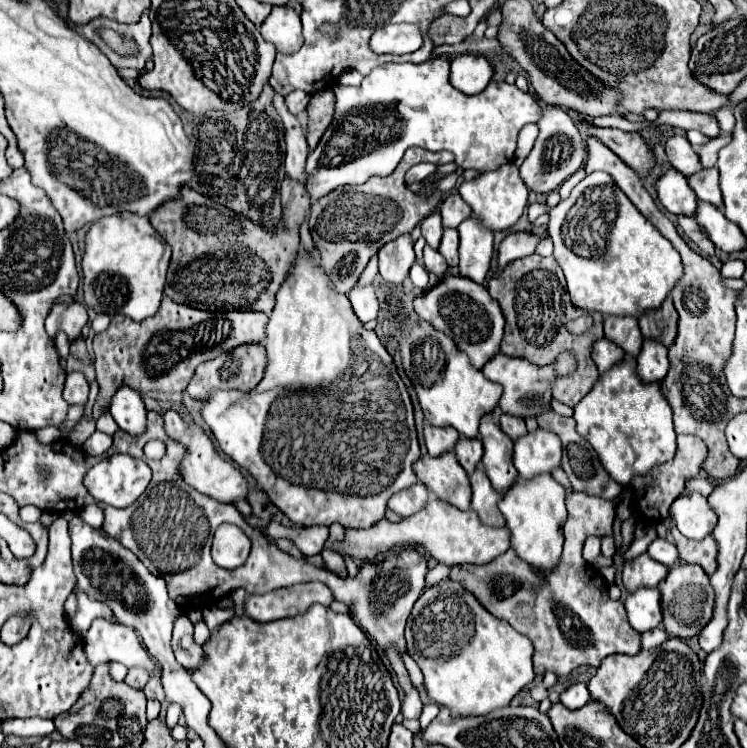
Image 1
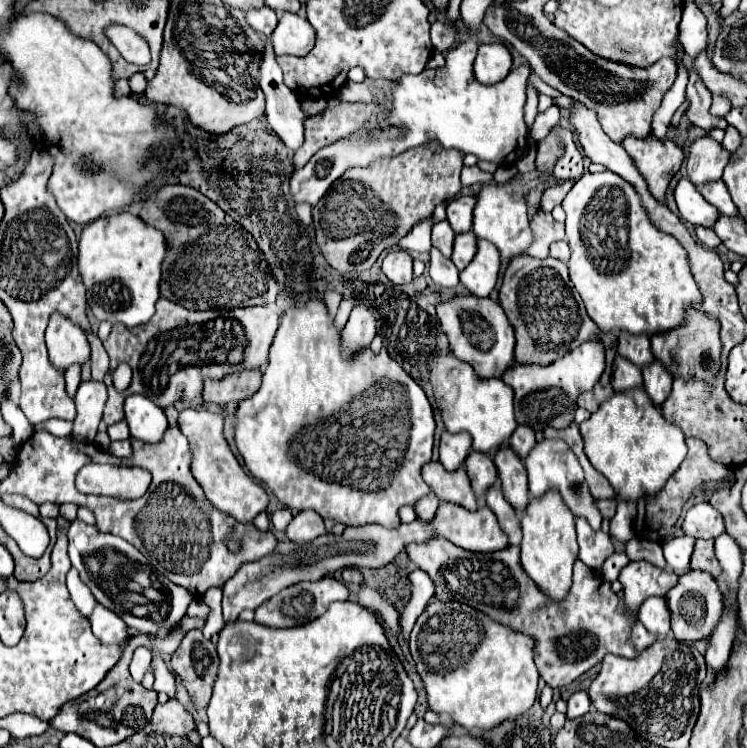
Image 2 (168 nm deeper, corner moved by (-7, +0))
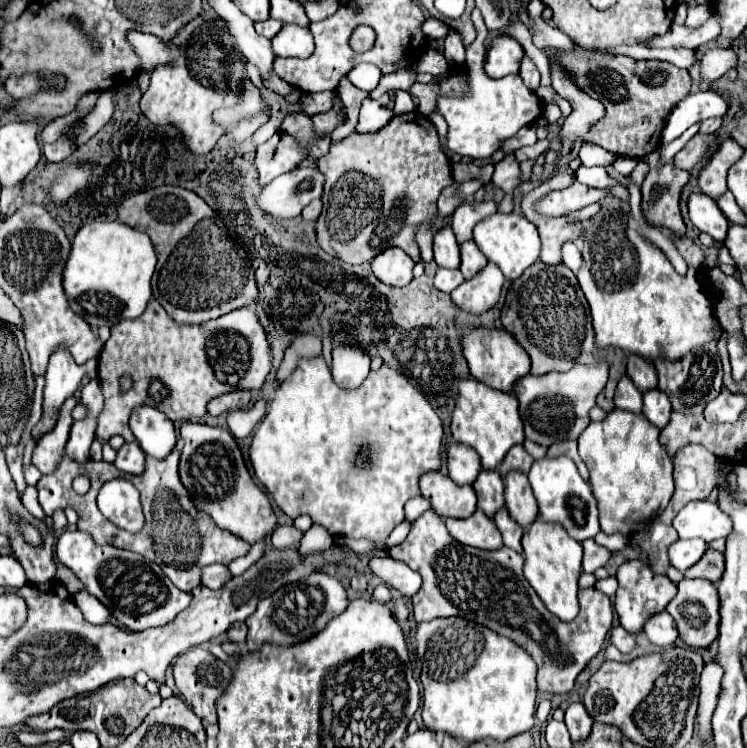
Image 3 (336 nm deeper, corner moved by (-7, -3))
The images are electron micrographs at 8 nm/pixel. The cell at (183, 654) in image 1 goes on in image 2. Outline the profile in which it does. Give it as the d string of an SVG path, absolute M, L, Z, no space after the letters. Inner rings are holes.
M199 629L189 631L171 657L171 667L185 679L185 687L197 707L207 707L217 677L219 657L215 645Z

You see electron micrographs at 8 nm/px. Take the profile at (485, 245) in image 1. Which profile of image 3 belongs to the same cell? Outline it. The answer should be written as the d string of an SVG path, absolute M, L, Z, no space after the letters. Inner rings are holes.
M489 262L481 270L481 274L477 274L471 280L465 280L459 288L455 288L451 292L451 300L455 302L455 306L459 310L481 316L499 302L503 282L505 282L505 278L503 278L499 266Z

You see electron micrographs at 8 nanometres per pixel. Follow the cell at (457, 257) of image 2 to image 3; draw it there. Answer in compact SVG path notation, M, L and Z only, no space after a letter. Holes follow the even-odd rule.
M473 240L463 242L461 244L461 268L459 270L463 272L465 280L471 280L485 266L487 266L487 258L485 258L485 254L481 254L481 250L477 248L477 244Z

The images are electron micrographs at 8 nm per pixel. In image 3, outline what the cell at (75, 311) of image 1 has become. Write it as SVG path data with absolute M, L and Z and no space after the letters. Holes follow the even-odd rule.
M57 348L45 374L47 384L43 388L43 416L31 430L31 438L35 442L55 428L63 402L75 394L83 376L97 376L97 360L89 360L79 366L67 350Z

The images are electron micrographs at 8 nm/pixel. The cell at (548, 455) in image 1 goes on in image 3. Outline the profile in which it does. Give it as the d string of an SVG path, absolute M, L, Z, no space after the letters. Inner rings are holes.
M567 456L535 460L529 470L529 482L539 502L539 516L545 522L561 524L569 532L569 536L575 538L577 542L595 538L595 534L599 532L597 500L593 498L589 484L579 476L573 460L569 460Z

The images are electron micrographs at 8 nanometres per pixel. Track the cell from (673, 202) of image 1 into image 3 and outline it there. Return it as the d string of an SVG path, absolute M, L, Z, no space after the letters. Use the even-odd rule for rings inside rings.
M691 194L687 206L691 222L701 232L709 234L715 242L723 242L727 238L729 220L725 218L725 214L721 212L721 208L713 198L709 198L707 194Z

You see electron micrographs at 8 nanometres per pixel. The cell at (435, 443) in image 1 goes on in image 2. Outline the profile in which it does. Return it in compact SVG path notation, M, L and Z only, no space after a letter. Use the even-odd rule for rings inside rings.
M443 431L439 443L439 461L447 471L455 471L457 467L463 465L465 457L469 455L469 449L471 449L471 439L469 435L465 435L465 431L461 433Z

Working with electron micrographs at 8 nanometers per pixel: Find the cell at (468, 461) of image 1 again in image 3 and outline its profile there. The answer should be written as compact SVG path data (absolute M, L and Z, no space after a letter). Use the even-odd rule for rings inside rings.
M481 470L481 474L473 482L473 490L477 494L477 508L483 510L489 518L493 518L493 514L505 504L503 478L495 470Z

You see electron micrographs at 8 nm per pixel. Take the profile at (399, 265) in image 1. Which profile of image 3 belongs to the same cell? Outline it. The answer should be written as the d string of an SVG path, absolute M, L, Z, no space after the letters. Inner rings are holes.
M389 248L371 262L371 272L389 286L407 286L413 280L413 260L401 248Z

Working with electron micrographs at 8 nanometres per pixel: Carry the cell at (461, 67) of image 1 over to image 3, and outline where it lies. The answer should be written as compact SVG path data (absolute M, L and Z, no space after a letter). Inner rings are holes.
M503 34L503 36L497 36L493 42L491 42L491 48L487 52L487 60L485 60L485 72L491 76L491 78L503 78L507 74L513 74L513 72L519 72L519 66L521 66L521 58L525 56L521 44Z

